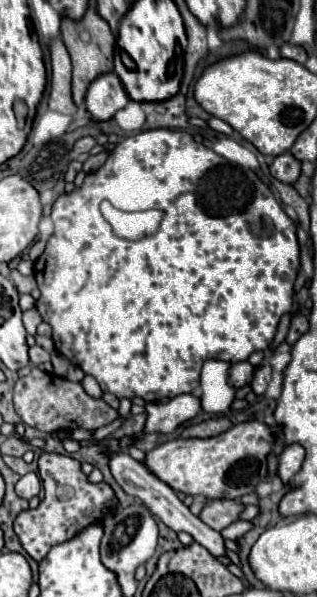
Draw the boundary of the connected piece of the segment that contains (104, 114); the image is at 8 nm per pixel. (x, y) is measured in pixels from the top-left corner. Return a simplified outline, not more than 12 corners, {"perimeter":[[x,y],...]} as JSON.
{"perimeter":[[116,73],[94,79],[86,109],[94,121],[110,121],[128,105]]}

